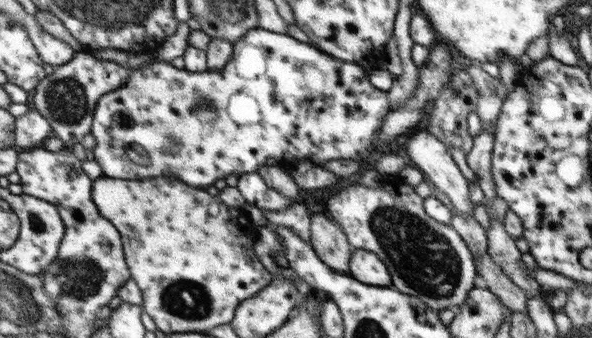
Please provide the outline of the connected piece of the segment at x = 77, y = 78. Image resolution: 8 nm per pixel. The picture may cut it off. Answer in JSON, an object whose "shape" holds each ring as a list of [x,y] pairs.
{"shape":[[[79,49],[77,55],[66,64],[57,66],[52,74],[41,80],[33,96],[33,104],[53,126],[56,137],[70,149],[82,142],[91,133],[93,112],[101,96],[122,88],[130,78],[131,72],[113,61],[95,58],[93,53]]]}

